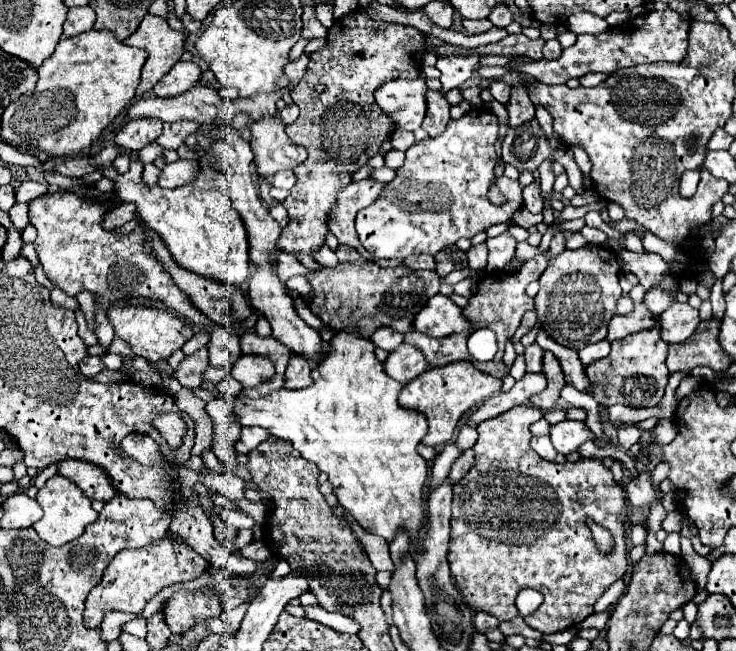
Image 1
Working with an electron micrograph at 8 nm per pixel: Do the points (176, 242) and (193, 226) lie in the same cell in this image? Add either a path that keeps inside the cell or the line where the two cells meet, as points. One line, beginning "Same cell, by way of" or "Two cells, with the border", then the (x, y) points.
Same cell, by way of (185, 236)

